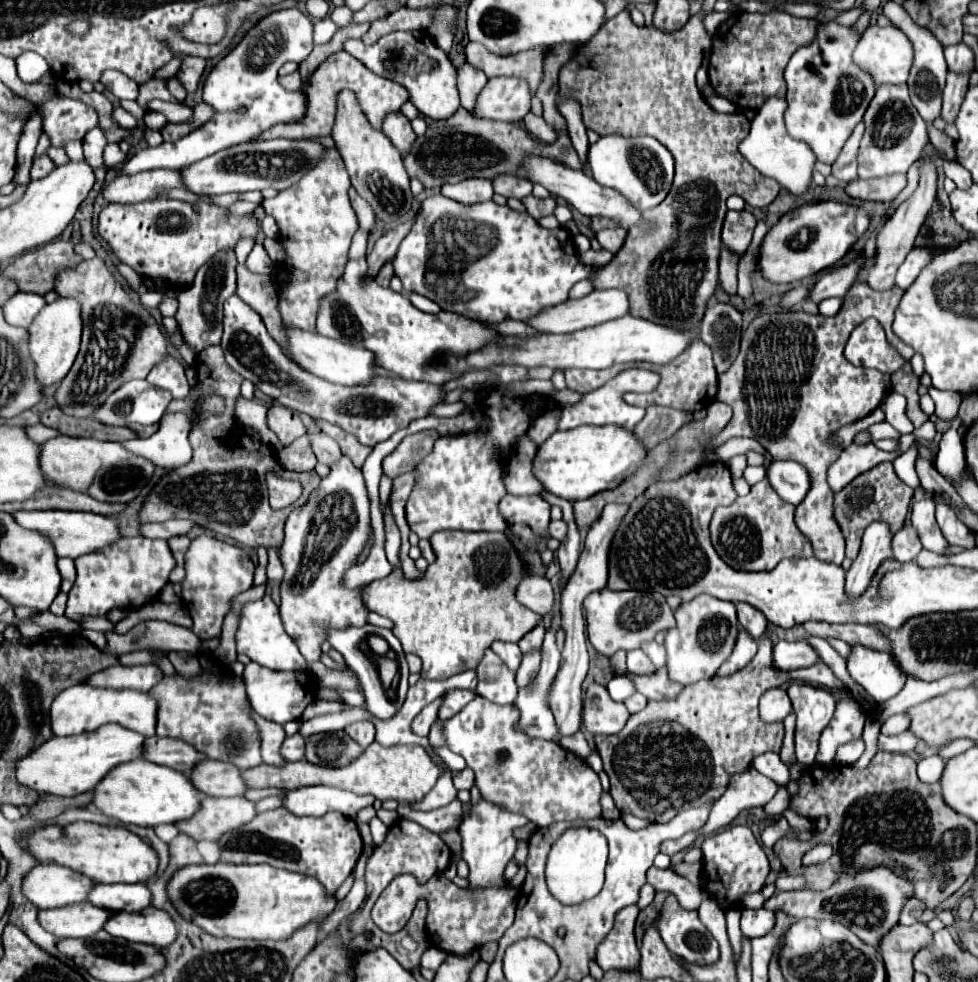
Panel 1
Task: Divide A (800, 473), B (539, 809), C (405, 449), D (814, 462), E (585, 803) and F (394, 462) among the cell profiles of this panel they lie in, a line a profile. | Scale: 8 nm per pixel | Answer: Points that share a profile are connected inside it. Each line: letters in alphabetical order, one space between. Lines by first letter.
A
B E
C F
D

